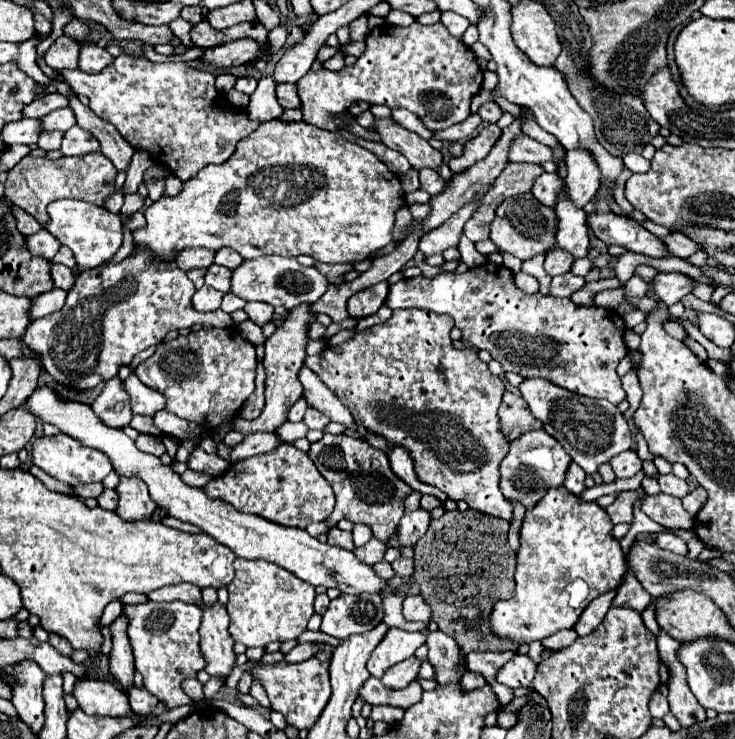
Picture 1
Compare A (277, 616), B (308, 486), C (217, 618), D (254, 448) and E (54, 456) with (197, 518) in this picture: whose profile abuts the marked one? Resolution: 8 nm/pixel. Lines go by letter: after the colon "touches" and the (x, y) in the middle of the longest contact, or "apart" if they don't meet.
A: touches (280, 566)
B: touches (250, 513)
C: apart
D: apart
E: touches (90, 447)

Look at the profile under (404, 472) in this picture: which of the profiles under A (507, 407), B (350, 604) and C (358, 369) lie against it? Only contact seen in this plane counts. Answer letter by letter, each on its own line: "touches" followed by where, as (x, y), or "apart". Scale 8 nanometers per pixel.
A: apart
B: apart
C: touches (415, 472)

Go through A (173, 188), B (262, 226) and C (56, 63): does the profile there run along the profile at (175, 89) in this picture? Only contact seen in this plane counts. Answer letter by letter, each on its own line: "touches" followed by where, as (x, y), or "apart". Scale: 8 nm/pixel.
A: touches (177, 177)
B: touches (227, 158)
C: touches (68, 68)

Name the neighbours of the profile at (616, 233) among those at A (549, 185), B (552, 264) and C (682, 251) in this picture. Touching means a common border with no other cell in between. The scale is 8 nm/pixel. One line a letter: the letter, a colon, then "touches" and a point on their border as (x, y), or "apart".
A: apart
B: apart
C: touches (664, 247)

